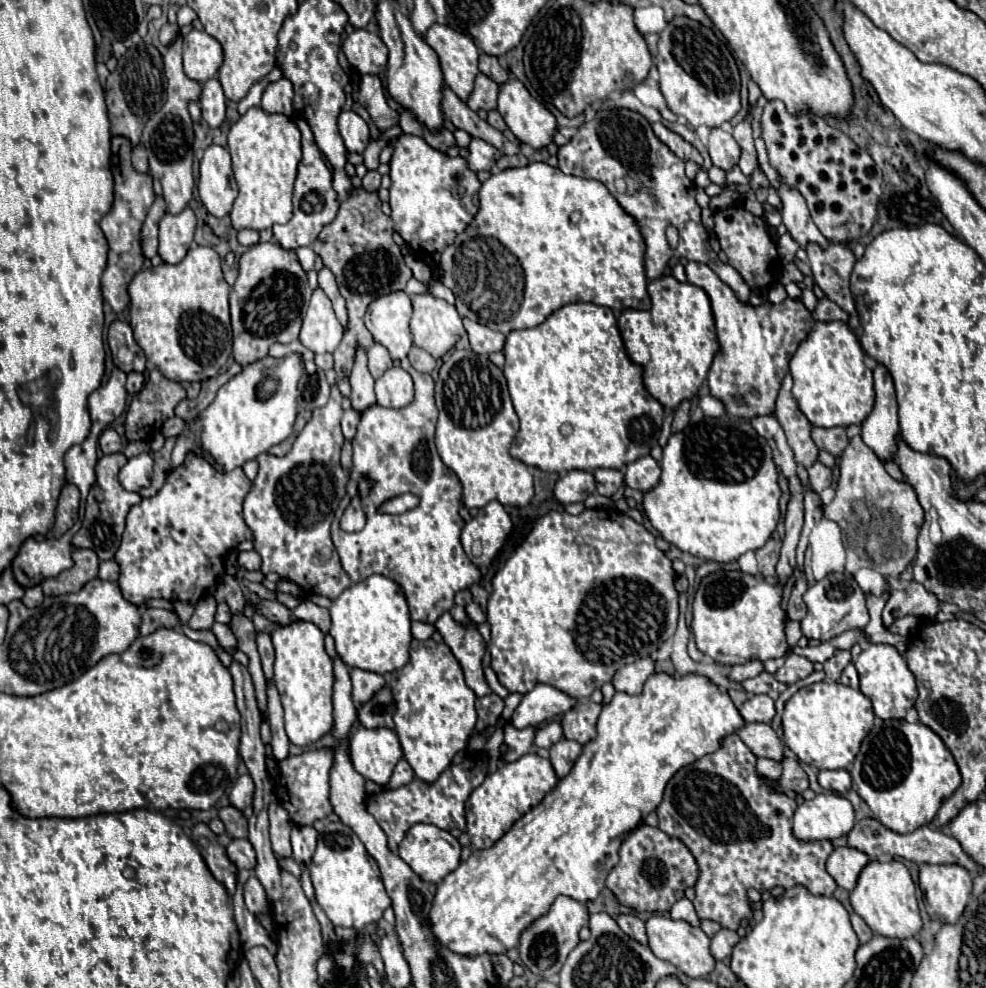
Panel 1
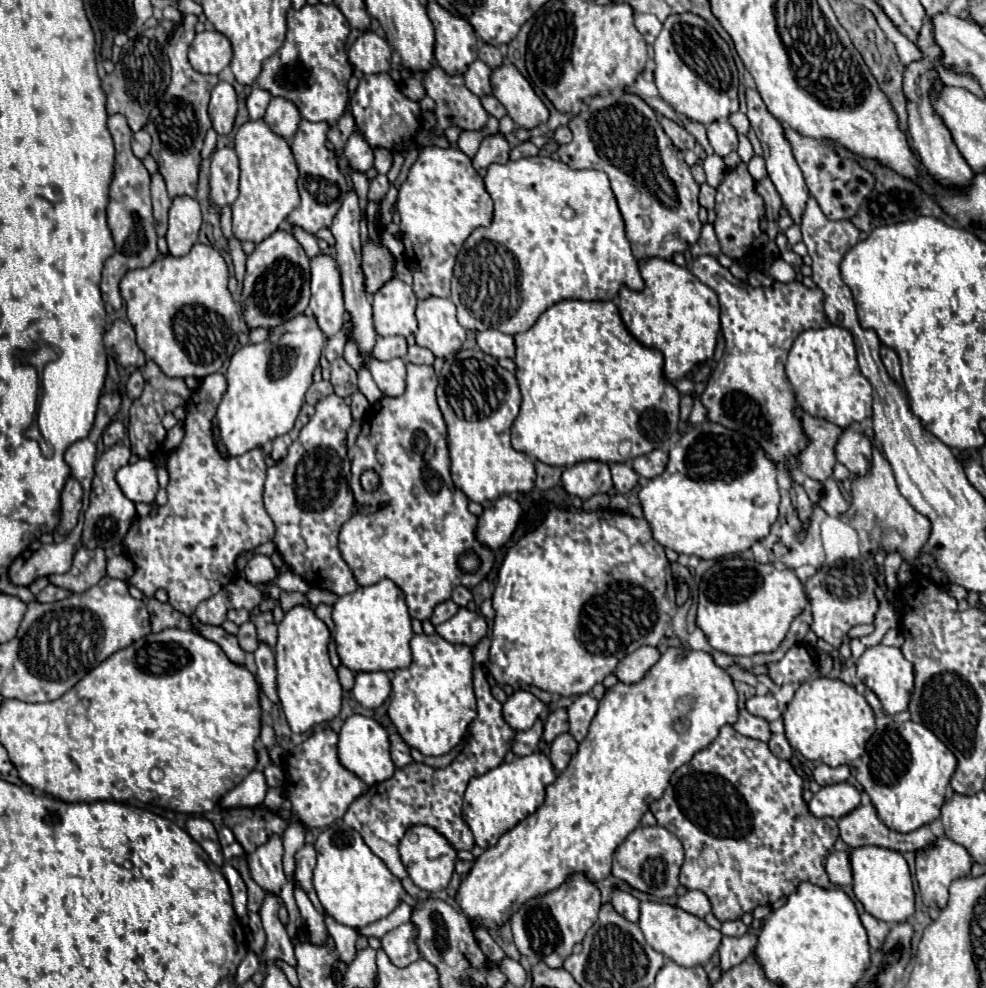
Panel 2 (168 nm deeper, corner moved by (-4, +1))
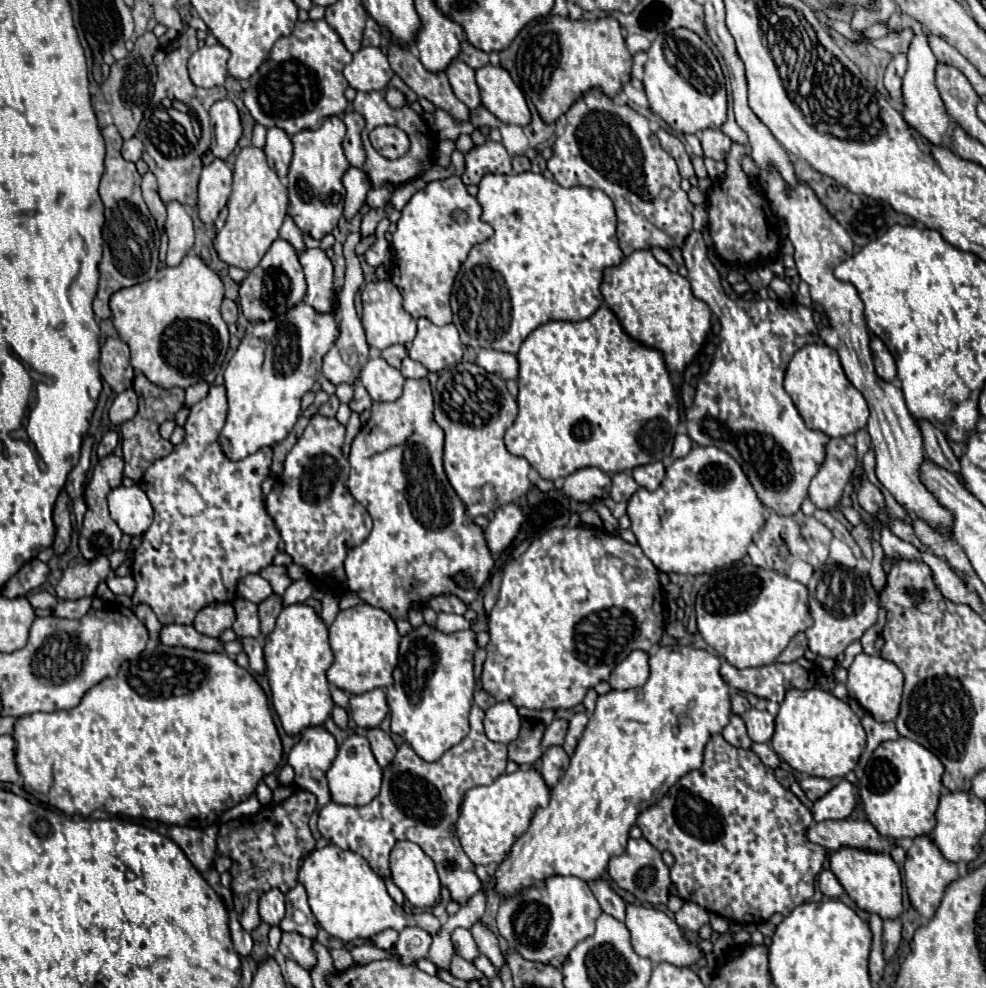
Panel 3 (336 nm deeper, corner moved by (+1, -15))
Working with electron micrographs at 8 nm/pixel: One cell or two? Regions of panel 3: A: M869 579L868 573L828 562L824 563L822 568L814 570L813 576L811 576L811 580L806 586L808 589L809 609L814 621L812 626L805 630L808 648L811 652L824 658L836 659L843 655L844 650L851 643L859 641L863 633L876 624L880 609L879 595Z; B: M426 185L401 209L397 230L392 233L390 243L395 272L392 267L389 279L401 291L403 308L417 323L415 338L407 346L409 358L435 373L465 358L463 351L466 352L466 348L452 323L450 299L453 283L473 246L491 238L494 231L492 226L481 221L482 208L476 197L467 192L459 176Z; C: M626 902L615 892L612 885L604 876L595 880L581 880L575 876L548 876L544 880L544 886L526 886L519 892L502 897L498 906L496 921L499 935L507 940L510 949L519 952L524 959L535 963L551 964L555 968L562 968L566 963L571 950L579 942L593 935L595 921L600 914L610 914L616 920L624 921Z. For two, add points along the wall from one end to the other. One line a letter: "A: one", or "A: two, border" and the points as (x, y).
A: one
B: two, border (415, 320), (418, 317), (422, 317), (429, 319), (437, 325), (451, 323)
C: two, border (587, 881), (586, 884), (603, 912)

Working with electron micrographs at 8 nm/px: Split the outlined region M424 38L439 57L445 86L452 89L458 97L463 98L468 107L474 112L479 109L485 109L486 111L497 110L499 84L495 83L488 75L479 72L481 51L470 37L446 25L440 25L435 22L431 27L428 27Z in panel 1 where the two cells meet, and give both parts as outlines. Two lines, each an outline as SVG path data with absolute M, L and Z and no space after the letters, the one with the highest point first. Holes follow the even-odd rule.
M438 22L428 27L424 38L439 57L445 86L466 102L479 73L481 51L470 37Z
M479 72L473 82L472 93L469 93L466 104L477 112L479 109L486 111L497 110L499 84L495 83L491 77Z

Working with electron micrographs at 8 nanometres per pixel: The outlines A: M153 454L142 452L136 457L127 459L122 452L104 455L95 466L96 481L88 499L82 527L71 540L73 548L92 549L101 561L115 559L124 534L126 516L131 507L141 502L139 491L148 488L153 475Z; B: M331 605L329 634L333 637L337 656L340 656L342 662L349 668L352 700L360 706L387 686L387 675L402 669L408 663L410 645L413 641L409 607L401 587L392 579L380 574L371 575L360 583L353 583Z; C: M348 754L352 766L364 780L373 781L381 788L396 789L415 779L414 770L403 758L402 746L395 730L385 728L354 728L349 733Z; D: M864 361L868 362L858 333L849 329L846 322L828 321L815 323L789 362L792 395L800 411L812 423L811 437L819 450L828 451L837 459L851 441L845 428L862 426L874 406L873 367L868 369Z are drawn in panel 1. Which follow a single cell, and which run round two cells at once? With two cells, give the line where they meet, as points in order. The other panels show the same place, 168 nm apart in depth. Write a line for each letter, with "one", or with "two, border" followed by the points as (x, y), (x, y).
A: two, border (128, 459), (119, 469), (117, 480), (127, 490), (138, 493)
B: two, border (349, 668), (363, 668), (379, 672), (385, 676)
C: two, border (402, 758), (393, 767), (385, 787)
D: two, border (813, 426), (829, 427), (845, 427)

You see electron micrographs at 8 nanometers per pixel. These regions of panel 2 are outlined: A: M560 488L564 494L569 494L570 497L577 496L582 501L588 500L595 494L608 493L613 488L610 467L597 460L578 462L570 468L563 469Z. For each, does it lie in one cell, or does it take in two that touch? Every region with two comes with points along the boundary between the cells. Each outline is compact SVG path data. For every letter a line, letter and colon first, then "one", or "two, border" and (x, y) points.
A: one

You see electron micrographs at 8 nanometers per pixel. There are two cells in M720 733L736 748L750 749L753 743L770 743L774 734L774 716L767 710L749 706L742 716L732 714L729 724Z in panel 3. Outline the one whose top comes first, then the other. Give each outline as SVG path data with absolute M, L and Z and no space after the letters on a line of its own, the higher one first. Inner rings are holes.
M749 706L742 717L752 742L770 743L774 734L774 716L771 713Z
M737 714L730 716L729 724L727 724L720 733L723 735L724 740L727 740L728 744L736 748L750 749L754 743L747 733L743 717Z

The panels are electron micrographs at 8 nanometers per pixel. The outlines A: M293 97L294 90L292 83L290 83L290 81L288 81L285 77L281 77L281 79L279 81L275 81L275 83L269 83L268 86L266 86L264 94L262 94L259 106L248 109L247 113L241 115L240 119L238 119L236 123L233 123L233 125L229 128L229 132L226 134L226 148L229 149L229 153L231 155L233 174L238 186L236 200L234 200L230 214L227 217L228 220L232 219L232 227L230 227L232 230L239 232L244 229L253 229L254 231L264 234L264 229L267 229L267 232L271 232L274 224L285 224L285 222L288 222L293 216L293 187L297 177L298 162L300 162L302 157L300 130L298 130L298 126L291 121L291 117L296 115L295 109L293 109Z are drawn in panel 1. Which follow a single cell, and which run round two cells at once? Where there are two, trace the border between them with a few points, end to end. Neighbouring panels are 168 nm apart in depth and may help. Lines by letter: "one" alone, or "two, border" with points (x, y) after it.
A: two, border (258, 106), (261, 106), (267, 112), (280, 112), (290, 118)

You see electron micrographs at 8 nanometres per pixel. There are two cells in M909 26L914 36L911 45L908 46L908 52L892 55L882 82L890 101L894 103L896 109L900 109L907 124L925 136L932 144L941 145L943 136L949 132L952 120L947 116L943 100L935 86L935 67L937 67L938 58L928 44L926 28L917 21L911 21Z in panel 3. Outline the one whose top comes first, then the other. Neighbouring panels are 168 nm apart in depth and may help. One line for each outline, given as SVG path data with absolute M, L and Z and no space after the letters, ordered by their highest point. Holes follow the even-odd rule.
M911 21L909 26L914 36L906 54L908 66L902 82L904 102L900 112L911 128L925 136L932 144L941 145L943 136L949 132L952 120L947 116L943 100L935 86L935 67L937 67L938 58L935 57L928 44L926 28L917 21Z
M899 53L892 55L891 61L889 61L887 69L884 72L882 82L890 97L890 101L894 103L896 109L902 109L903 107L902 82L905 71L907 71L907 66L908 60L906 54Z

